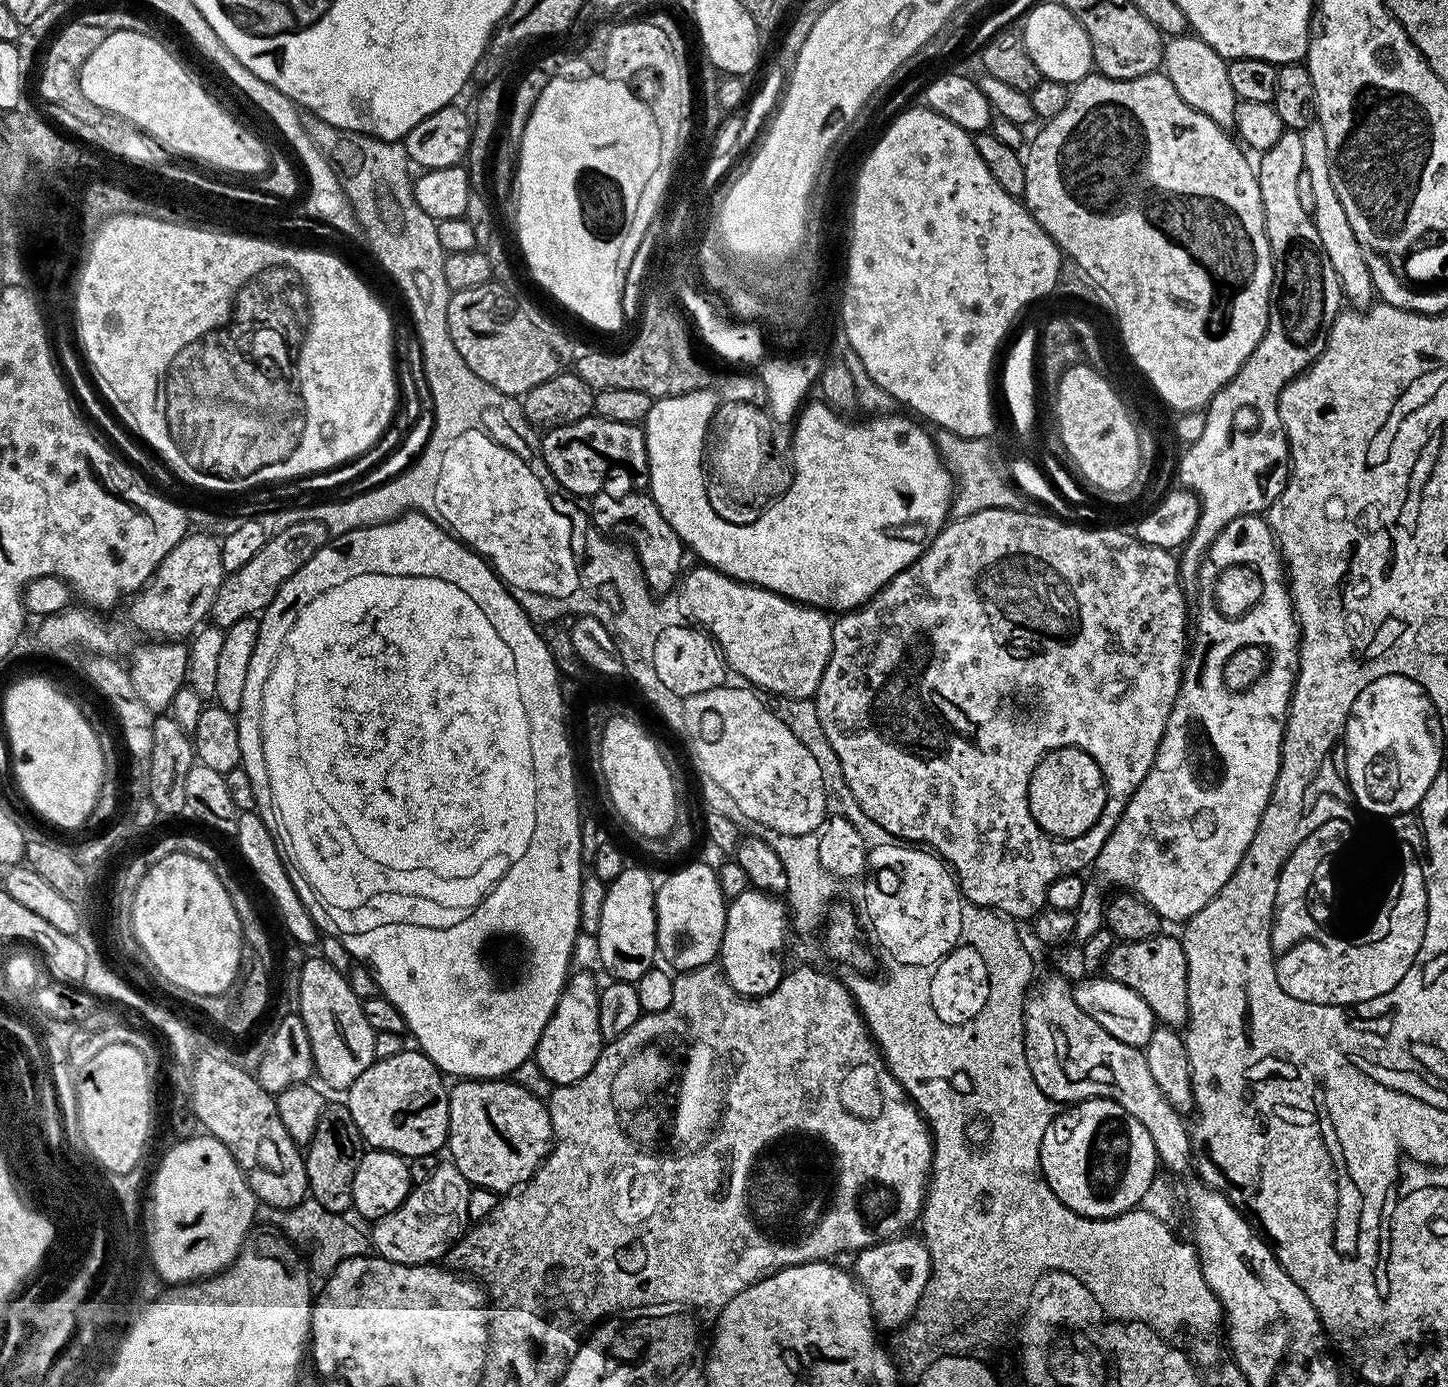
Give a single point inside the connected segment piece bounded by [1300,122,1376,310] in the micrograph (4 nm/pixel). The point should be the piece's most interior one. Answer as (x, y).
(1346, 254)

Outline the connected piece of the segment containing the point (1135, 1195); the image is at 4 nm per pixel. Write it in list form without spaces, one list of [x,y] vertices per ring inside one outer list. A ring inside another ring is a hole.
[[[1081,1100],[1065,1107],[1042,1138],[1040,1169],[1054,1194],[1079,1216],[1120,1216],[1139,1205],[1158,1171],[1146,1126],[1113,1100]]]

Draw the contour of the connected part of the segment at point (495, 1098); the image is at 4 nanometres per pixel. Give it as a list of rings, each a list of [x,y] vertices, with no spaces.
[[[508,1078],[494,1080],[461,1079],[448,1093],[448,1143],[446,1152],[472,1186],[488,1188],[497,1194],[508,1194],[536,1175],[536,1169],[548,1159],[554,1143],[552,1123],[545,1101]]]

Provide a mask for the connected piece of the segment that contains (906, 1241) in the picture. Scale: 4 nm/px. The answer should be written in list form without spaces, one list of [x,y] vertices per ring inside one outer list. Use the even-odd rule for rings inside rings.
[[[901,1234],[882,1244],[859,1249],[855,1253],[854,1275],[861,1288],[868,1293],[872,1312],[881,1329],[903,1329],[916,1312],[918,1302],[926,1290],[926,1282],[932,1273],[932,1259],[928,1246],[919,1235]]]

